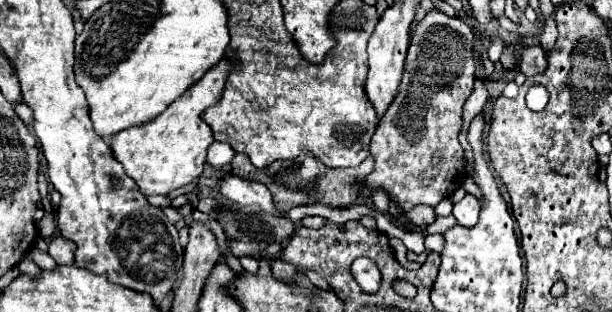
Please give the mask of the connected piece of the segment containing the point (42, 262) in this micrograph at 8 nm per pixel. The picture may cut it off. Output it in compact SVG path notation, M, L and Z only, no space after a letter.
M32 248L32 252L28 252L28 256L30 256L42 270L54 270L54 268L56 268L56 260L50 258L50 254L40 252L38 248Z

